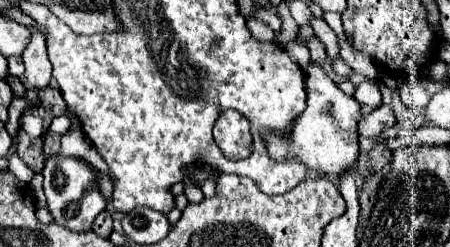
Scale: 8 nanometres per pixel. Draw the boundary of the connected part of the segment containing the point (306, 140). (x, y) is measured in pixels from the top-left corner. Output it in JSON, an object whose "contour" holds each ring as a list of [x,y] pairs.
{"contour":[[[308,64],[304,68],[308,106],[302,114],[296,116],[290,134],[272,134],[264,130],[264,142],[268,146],[268,156],[274,162],[296,158],[308,170],[314,170],[322,176],[340,178],[344,172],[356,168],[360,146],[358,146],[358,122],[362,120],[362,106],[356,98],[346,96],[320,66]]]}

